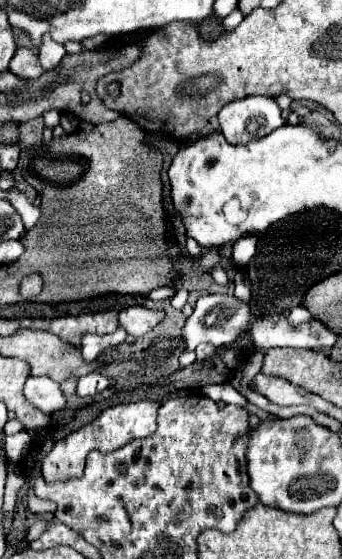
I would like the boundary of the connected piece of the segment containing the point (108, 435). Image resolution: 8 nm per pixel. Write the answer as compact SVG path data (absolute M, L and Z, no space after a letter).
M137 401L137 403L125 403L125 405L115 405L115 407L105 409L93 423L83 426L74 431L73 435L67 435L65 439L55 443L55 447L49 451L49 455L45 457L41 465L43 479L47 483L53 483L53 481L65 481L71 477L81 477L87 455L91 451L109 453L135 439L149 437L157 429L157 409L159 409L159 403L155 401Z

